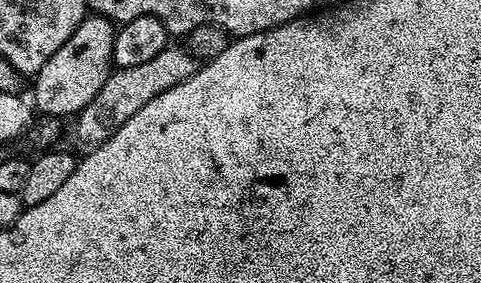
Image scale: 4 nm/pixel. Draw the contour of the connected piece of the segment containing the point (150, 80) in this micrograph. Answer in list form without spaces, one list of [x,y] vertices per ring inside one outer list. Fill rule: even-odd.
[[[169,45],[158,53],[158,57],[153,57],[150,61],[142,65],[133,65],[130,69],[116,67],[112,74],[108,76],[106,85],[98,89],[94,101],[80,110],[79,115],[75,116],[76,135],[87,145],[105,143],[146,101],[154,101],[158,93],[166,93],[166,89],[174,89],[182,81],[186,81],[198,70],[198,61],[183,46],[175,47]]]

